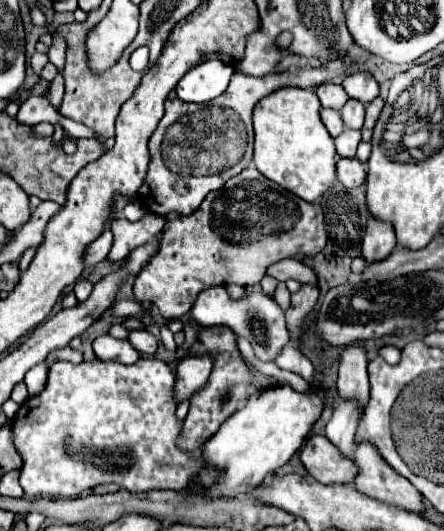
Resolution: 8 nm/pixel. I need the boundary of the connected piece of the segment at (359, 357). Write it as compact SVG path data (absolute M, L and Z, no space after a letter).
M350 345L342 353L338 371L338 395L342 399L360 399L362 407L366 407L370 395L366 365L364 349L360 345Z

